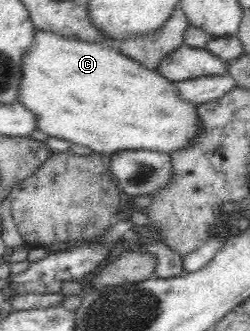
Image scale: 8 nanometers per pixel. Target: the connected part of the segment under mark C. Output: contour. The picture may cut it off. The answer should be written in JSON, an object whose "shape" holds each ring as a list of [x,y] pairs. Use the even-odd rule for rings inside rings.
{"shape":[[[35,28],[33,43],[23,53],[21,69],[23,79],[19,83],[21,91],[17,95],[17,102],[35,114],[35,129],[49,138],[69,141],[74,150],[86,148],[106,156],[125,149],[147,149],[169,154],[195,143],[193,139],[201,133],[196,105],[179,98],[175,92],[175,82],[124,56],[116,46],[67,38]]]}

